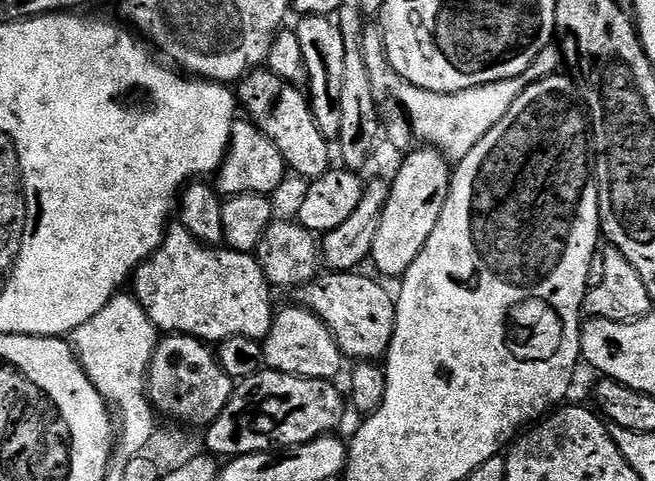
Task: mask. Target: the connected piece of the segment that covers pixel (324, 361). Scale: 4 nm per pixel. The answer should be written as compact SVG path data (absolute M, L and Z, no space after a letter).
M303 306L284 308L275 313L272 325L262 341L262 360L273 372L312 377L315 380L337 379L342 353L328 327Z

